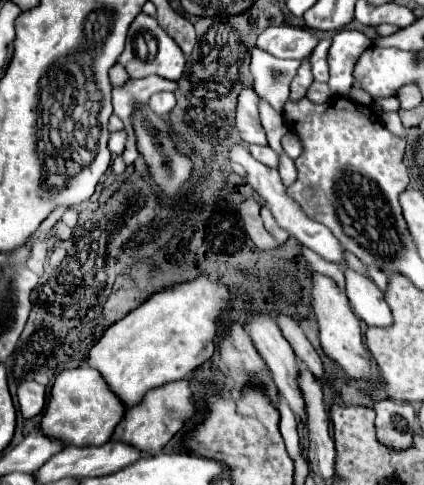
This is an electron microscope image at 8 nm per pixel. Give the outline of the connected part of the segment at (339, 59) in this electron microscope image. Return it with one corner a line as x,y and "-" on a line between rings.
339,30
329,48
329,88
333,94
347,94
353,86
353,68
363,50
373,42
359,30

